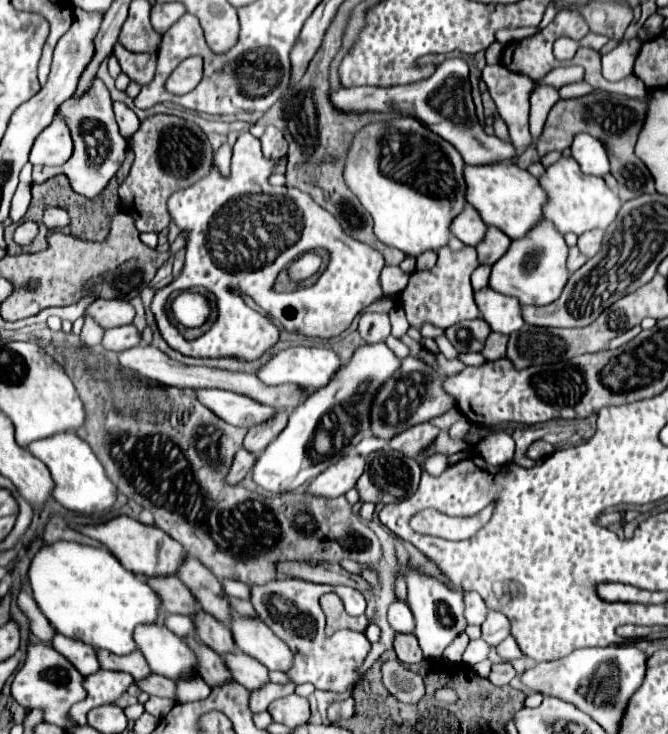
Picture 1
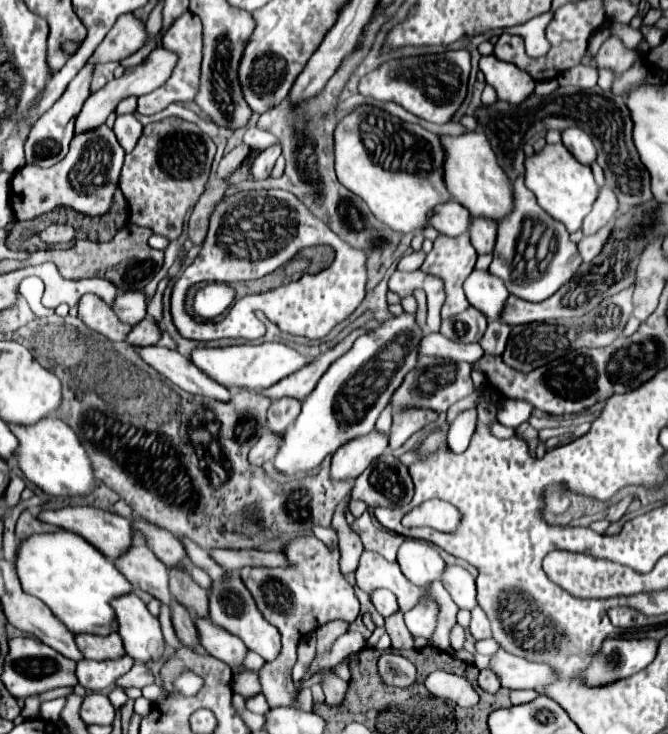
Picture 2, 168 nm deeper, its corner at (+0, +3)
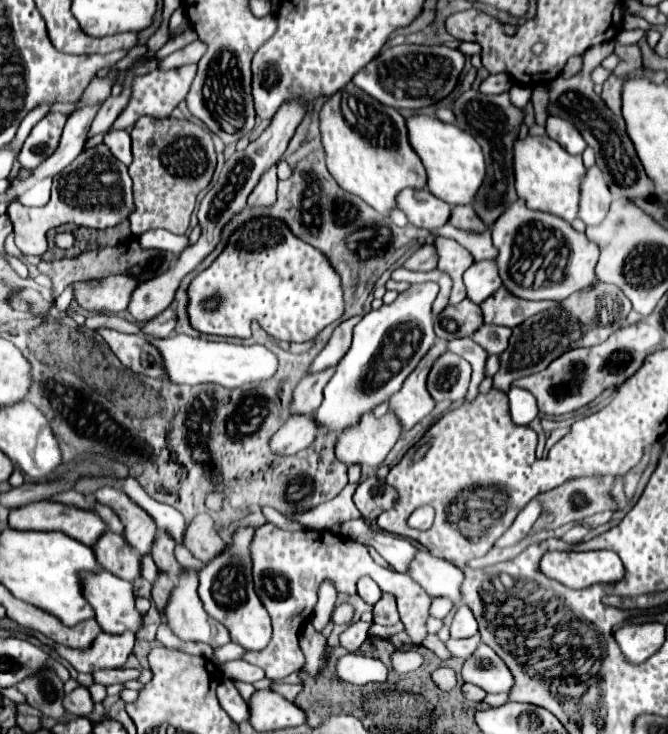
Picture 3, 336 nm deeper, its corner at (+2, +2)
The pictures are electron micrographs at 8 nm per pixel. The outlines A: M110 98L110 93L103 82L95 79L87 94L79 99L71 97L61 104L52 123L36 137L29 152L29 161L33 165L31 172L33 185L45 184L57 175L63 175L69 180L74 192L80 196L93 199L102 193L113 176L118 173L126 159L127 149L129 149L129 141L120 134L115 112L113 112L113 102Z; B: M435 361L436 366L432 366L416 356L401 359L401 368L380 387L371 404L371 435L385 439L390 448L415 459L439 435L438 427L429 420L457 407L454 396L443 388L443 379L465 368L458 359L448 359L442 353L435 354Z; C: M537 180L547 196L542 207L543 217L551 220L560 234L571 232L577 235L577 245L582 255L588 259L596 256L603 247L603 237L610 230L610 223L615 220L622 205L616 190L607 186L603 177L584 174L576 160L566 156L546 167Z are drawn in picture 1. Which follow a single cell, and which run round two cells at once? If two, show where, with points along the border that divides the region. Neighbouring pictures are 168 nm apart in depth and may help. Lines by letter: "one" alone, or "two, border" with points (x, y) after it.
A: two, border (57, 113), (66, 120), (70, 130), (73, 144), (71, 156), (62, 165), (33, 165)
B: two, border (428, 422), (425, 421), (411, 425), (404, 431), (399, 431), (387, 441)
C: two, border (605, 232), (601, 228), (595, 228), (577, 235)

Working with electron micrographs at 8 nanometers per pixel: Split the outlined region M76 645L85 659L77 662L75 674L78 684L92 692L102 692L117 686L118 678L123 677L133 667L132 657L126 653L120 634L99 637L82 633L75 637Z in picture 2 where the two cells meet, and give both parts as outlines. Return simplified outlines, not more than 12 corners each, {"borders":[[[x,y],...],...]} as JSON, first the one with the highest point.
{"borders":[[[120,634],[75,637],[84,658],[121,660],[127,655]],[[132,657],[77,662],[78,684],[92,692],[117,686]]]}

